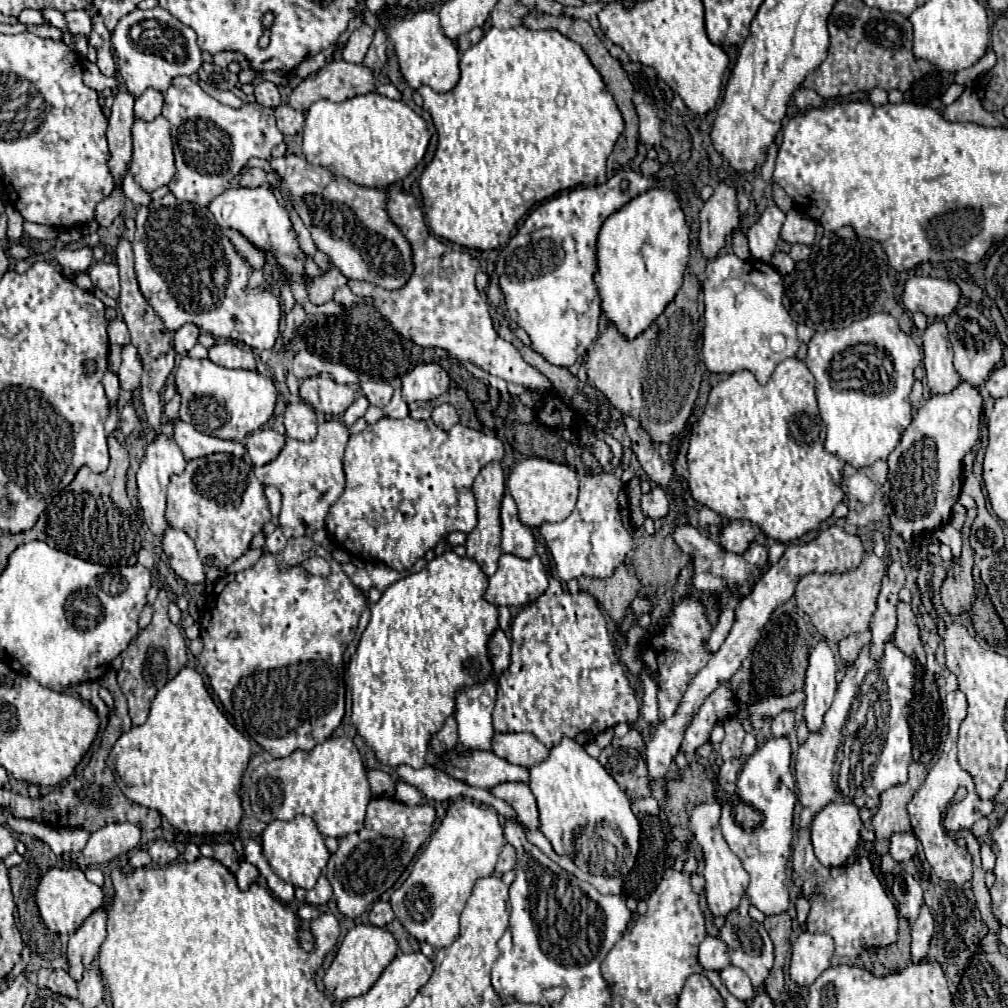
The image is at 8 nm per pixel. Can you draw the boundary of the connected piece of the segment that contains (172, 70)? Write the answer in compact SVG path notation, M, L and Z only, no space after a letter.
M159 6L151 10L135 8L123 16L111 34L111 44L115 48L119 74L133 96L139 96L149 86L163 92L175 76L191 76L203 64L195 32Z

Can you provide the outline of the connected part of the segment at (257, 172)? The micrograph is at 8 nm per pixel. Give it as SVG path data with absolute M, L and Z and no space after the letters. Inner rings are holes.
M249 168L241 180L239 180L239 186L247 186L247 188L257 188L257 186L263 186L267 180L265 180L265 170L263 168Z

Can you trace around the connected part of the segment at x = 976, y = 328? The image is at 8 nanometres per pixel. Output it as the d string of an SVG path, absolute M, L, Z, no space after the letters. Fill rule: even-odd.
M969 304L957 306L957 310L949 316L945 316L943 320L949 328L949 340L951 340L951 346L955 352L955 370L959 372L959 376L963 380L967 380L975 386L981 386L1003 354L1003 346L1001 346L999 336L995 336L993 324L975 306L969 306Z

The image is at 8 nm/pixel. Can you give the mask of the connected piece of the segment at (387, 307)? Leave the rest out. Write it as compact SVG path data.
M397 184L389 186L385 192L385 210L411 246L413 274L407 280L407 284L399 290L385 290L371 282L349 280L351 292L359 298L371 298L373 306L379 310L383 320L399 336L413 340L423 348L439 346L455 358L471 360L485 372L491 372L491 375L507 382L533 388L551 388L551 382L545 376L541 376L533 366L523 362L517 348L511 342L499 338L499 334L495 332L487 302L479 296L473 280L479 272L479 260L473 258L467 250L455 246L455 262L439 262L447 246L427 230L423 212L415 196L411 192L403 192L403 188L399 188Z

